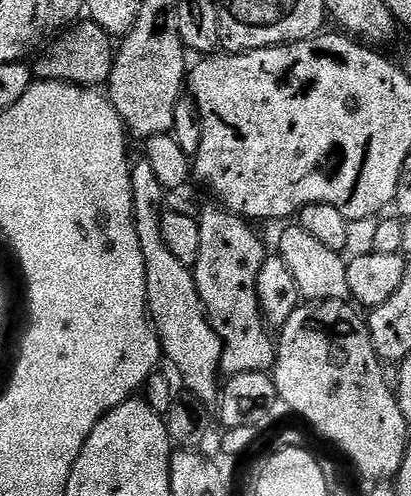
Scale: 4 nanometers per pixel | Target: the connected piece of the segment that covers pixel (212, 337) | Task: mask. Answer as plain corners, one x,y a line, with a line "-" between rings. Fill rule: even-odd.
143,157
138,158
138,163
136,160
136,162
132,164
131,189
133,190
133,220
135,221
135,233
139,237
139,245
143,249
143,261
145,262
145,280
147,281
147,297
145,298
145,302
147,304
147,310
151,320
151,326
153,330
157,332
157,339
161,343
161,354
166,360
170,359
170,361
173,362
174,369
181,374
181,379
185,382
184,390
188,392
188,394
193,395
199,401
203,401
207,405
216,404
217,400
221,398
221,389
223,386
223,372
221,370
221,354
223,353
223,345
221,344
221,338
219,337
219,333
215,333
215,329
210,325
209,318
205,316
205,306
199,297
199,289
193,280
192,270
185,267
183,265
183,261
179,261
179,257
175,257
175,253
171,253
171,249
167,249
167,241
163,241
163,233
161,232
163,206
161,207
161,202
167,198
167,192
163,185
159,185
159,181
155,177
154,171
151,170
151,165

